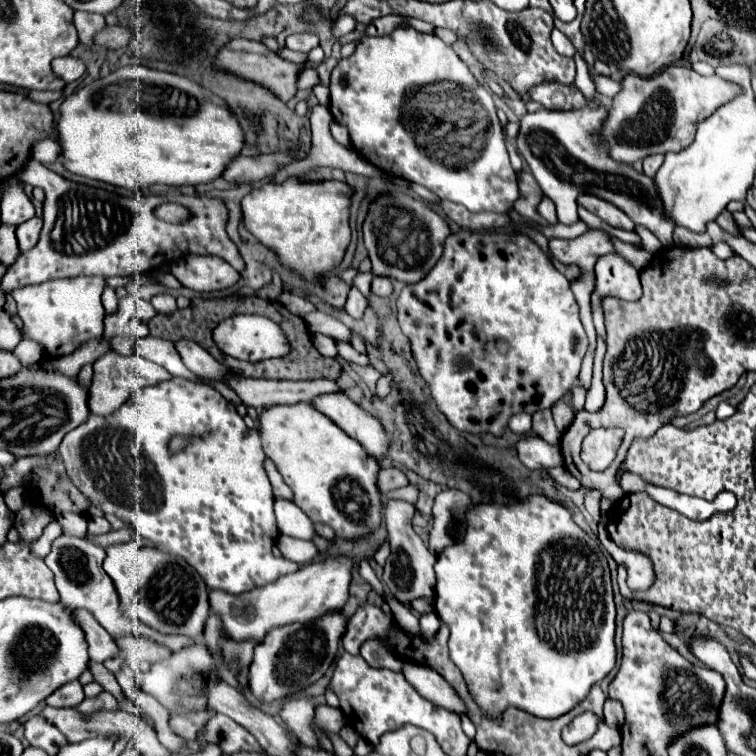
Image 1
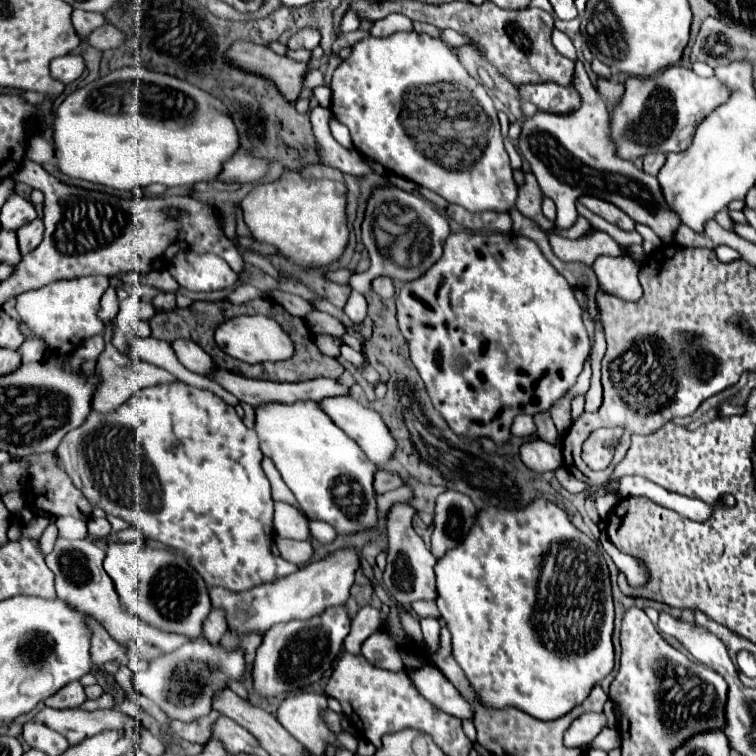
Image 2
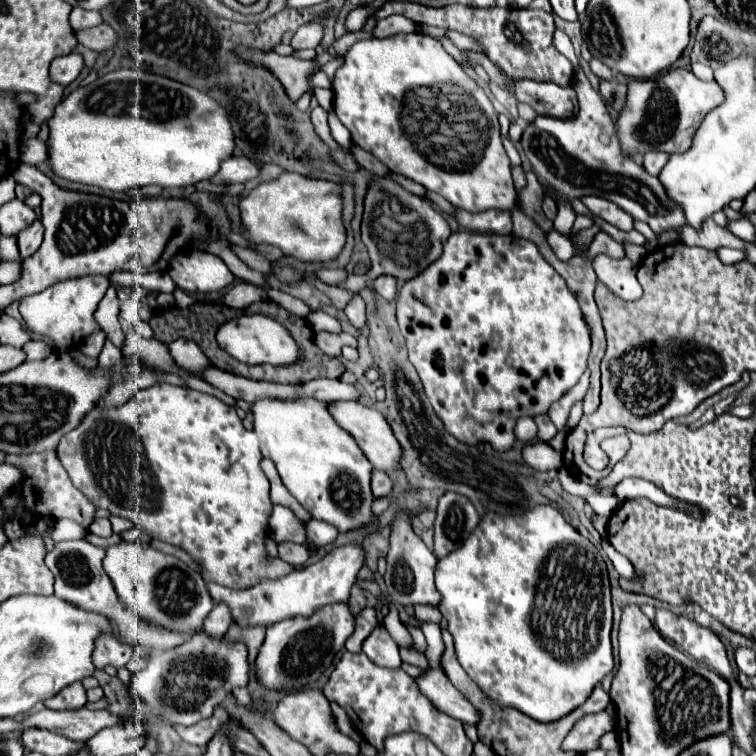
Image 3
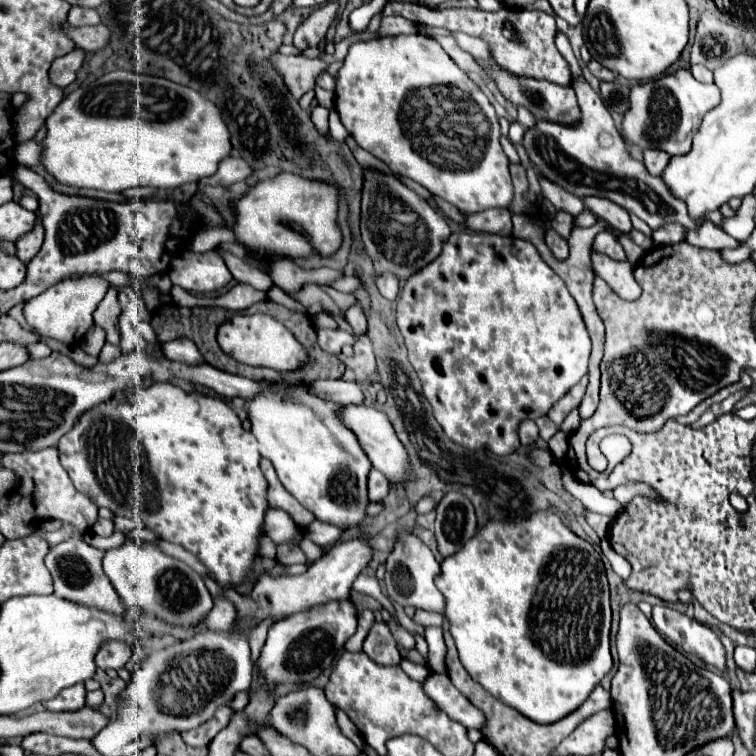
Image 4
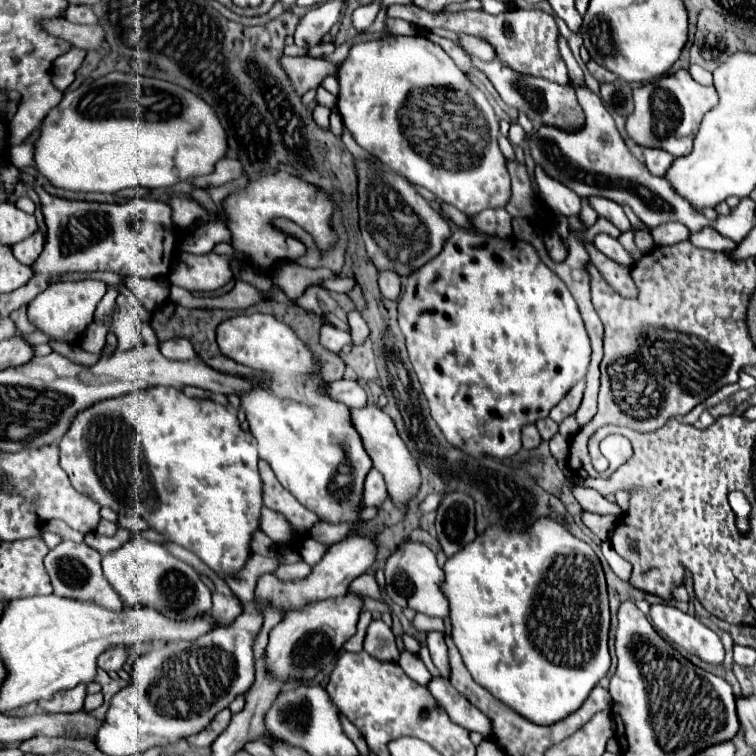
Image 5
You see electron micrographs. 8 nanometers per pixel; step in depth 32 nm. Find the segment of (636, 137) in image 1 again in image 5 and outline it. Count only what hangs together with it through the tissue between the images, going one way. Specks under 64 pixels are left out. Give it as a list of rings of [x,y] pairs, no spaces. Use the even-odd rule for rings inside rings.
[[[688,70],[662,76],[656,82],[644,84],[634,90],[634,114],[628,116],[628,136],[646,148],[664,148],[674,156],[686,156],[692,152],[694,134],[708,110],[718,104],[714,86],[698,84]]]

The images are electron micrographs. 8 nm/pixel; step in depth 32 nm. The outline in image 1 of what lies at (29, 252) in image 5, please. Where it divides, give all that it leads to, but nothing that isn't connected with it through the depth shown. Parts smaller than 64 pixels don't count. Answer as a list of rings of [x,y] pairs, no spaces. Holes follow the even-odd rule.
[[[32,218],[32,220],[28,220],[16,228],[20,252],[26,252],[28,248],[36,246],[36,240],[40,236],[40,228],[42,228],[42,218]]]

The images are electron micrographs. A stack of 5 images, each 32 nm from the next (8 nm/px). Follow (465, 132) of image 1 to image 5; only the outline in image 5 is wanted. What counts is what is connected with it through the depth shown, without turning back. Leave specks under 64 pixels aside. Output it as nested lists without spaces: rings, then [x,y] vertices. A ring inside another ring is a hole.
[[[386,36],[382,40],[360,42],[360,44],[352,46],[348,58],[340,64],[336,78],[340,84],[340,96],[338,96],[336,106],[338,106],[338,112],[342,116],[342,122],[350,130],[350,134],[354,136],[358,146],[362,146],[374,158],[384,162],[394,172],[406,176],[416,186],[422,186],[422,188],[434,192],[440,200],[456,206],[460,212],[464,212],[468,216],[476,216],[478,212],[482,212],[486,208],[504,208],[508,204],[508,200],[510,200],[510,176],[506,170],[506,158],[502,156],[502,152],[498,148],[498,134],[500,134],[498,132],[498,118],[496,118],[490,102],[486,100],[486,96],[468,80],[468,76],[452,62],[452,58],[438,44],[432,44],[424,36],[390,36],[390,38]]]

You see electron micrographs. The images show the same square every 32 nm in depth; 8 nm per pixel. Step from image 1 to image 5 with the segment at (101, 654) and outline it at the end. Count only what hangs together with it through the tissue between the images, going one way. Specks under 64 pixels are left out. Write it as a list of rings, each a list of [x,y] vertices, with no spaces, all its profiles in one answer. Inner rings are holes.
[[[112,648],[112,650],[108,650],[108,652],[104,652],[100,658],[98,658],[98,666],[102,668],[102,670],[106,670],[106,672],[116,672],[116,670],[120,670],[122,666],[124,666],[124,662],[126,662],[126,654],[128,654],[128,650],[126,648]]]

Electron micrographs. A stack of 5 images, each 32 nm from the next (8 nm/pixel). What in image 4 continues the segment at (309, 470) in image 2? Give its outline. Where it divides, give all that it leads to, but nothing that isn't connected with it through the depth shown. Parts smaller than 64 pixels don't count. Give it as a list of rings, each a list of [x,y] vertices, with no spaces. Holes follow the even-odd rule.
[[[284,382],[282,388],[276,392],[260,392],[256,398],[252,396],[246,400],[248,404],[248,420],[252,424],[252,432],[260,444],[260,456],[270,460],[282,486],[304,506],[308,508],[318,520],[336,524],[342,528],[350,528],[366,518],[366,478],[372,468],[368,456],[360,448],[356,434],[350,428],[340,424],[340,408],[342,404],[334,404],[328,400],[318,398],[308,388],[308,382]]]

